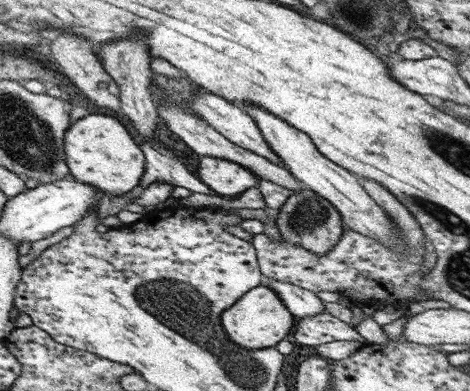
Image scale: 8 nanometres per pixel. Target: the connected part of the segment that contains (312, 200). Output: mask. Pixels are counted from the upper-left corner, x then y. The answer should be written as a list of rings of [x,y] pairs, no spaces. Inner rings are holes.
[[[309,189],[301,190],[297,194],[291,193],[279,207],[279,213],[274,221],[282,240],[301,246],[311,254],[327,254],[327,250],[337,244],[343,232],[337,210],[325,198],[321,198],[319,194]]]

